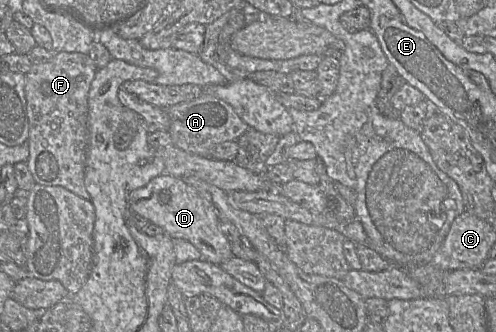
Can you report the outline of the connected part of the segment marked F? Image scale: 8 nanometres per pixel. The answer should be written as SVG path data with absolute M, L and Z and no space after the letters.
M59 52L45 63L32 64L25 74L29 124L27 159L35 183L61 186L90 200L84 184L89 143L88 95L97 67L88 54Z

